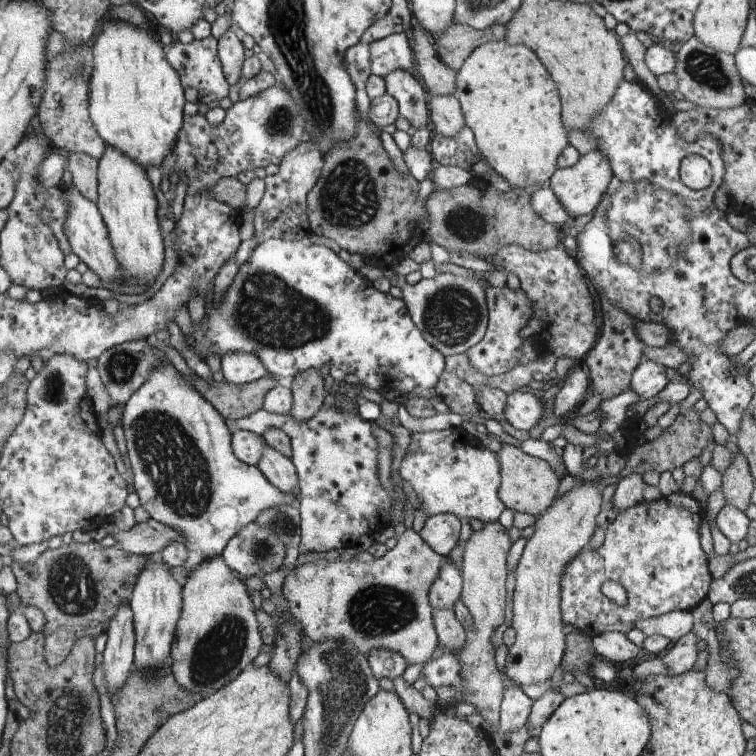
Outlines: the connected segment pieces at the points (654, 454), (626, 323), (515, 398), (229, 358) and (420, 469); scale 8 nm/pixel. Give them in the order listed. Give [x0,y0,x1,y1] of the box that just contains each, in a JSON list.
[[620,408,714,478],[586,293,645,401],[505,390,542,430],[221,351,270,385],[400,427,505,525]]

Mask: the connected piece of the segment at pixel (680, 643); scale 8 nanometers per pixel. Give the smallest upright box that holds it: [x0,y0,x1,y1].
[661,632,698,677]

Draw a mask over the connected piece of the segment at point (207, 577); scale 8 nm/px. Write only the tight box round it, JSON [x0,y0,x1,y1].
[170,556,262,699]

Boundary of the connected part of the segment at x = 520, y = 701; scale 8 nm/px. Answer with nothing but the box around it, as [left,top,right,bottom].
[497,686,532,733]

